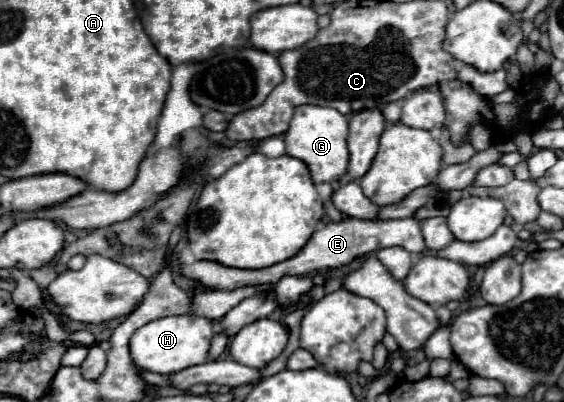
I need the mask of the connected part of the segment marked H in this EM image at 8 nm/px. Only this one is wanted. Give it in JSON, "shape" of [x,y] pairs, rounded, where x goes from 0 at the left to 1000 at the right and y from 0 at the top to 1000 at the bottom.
{"shape":[[[323,781],[323,786],[294,786],[262,801],[230,841],[230,881],[241,910],[262,925],[280,930],[309,930],[316,920],[358,905],[369,896],[372,846],[379,836],[379,806],[369,791],[351,781]]]}

